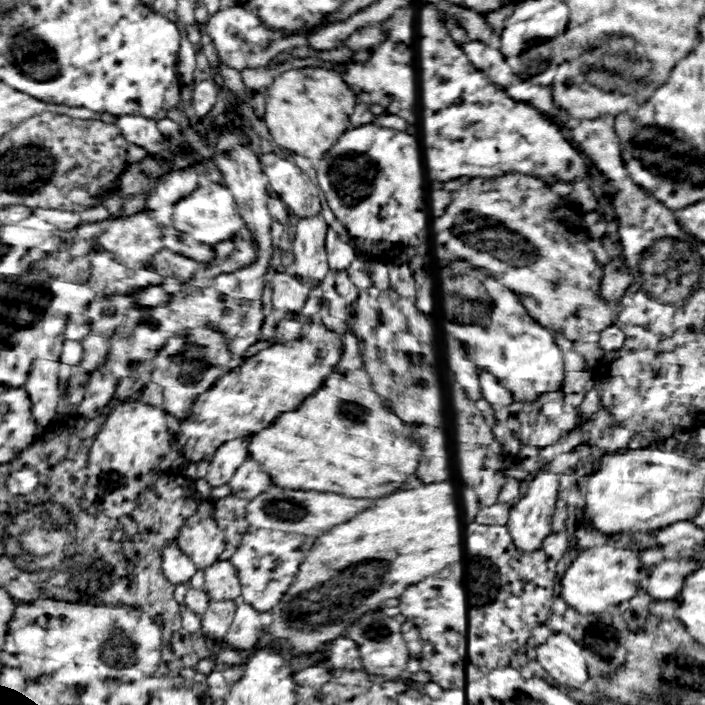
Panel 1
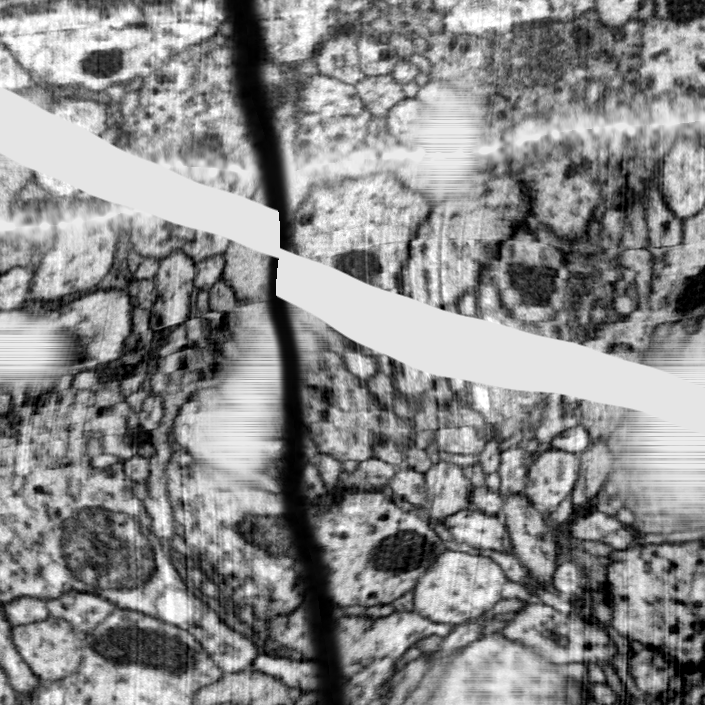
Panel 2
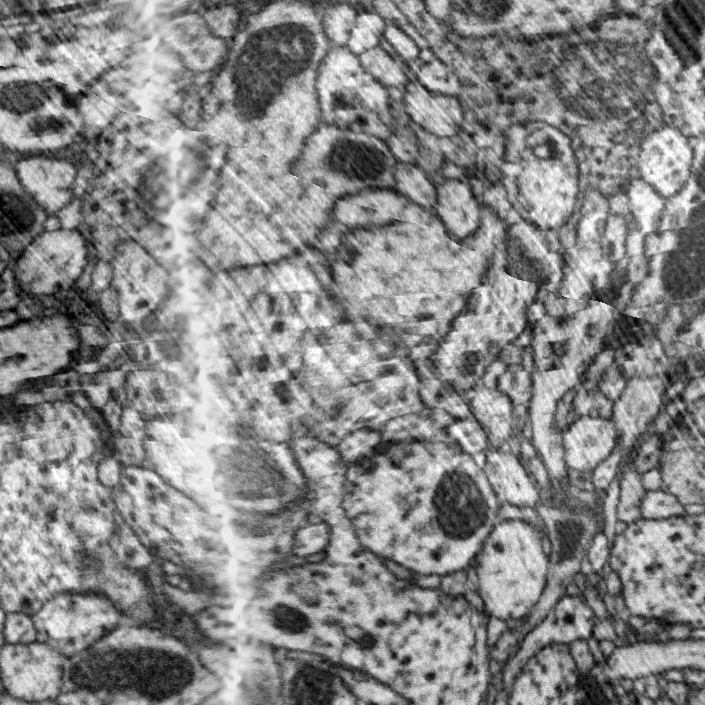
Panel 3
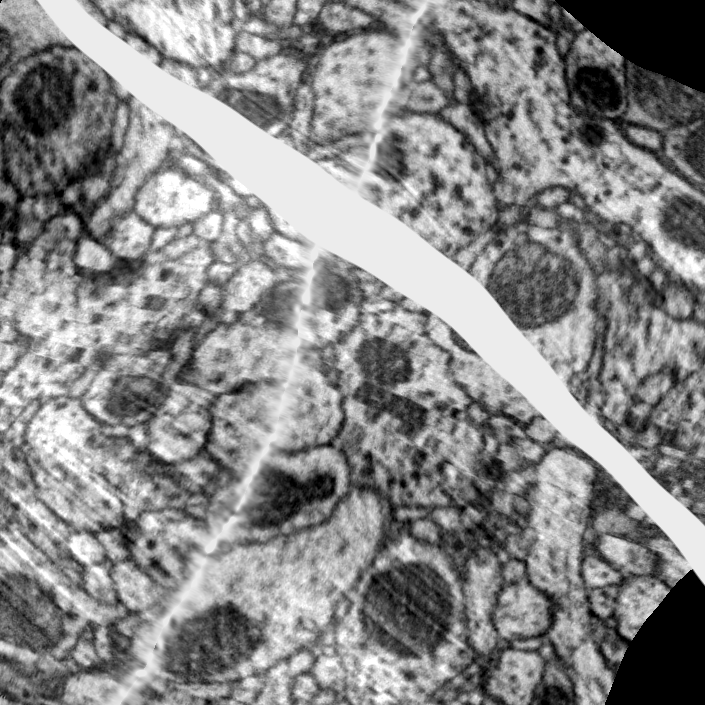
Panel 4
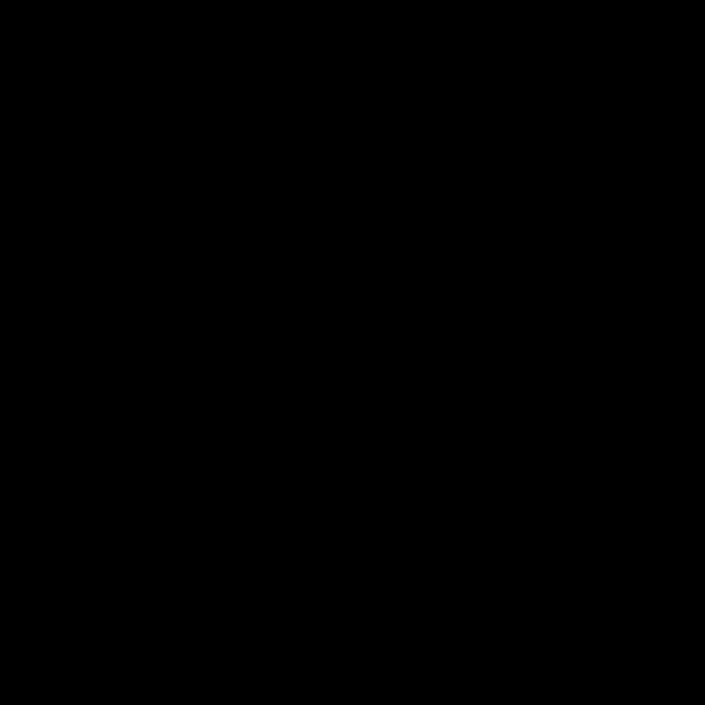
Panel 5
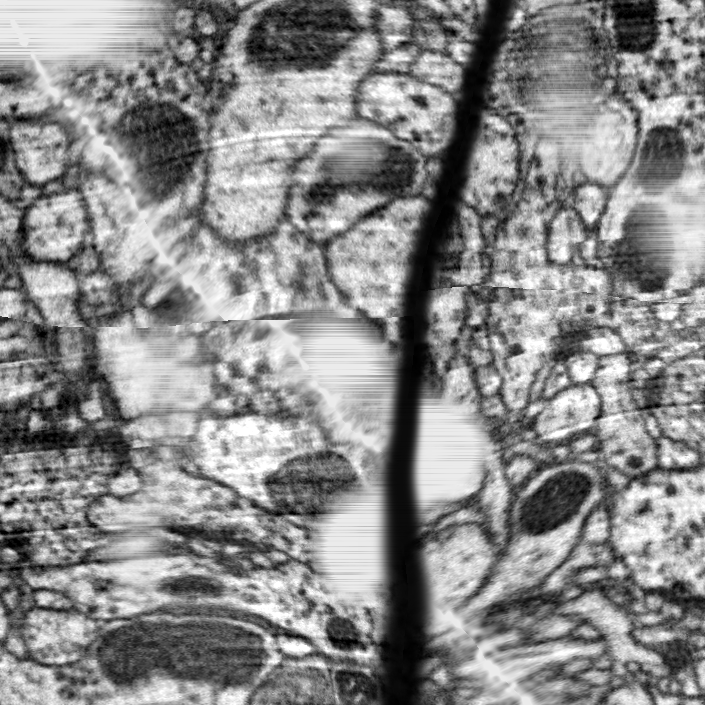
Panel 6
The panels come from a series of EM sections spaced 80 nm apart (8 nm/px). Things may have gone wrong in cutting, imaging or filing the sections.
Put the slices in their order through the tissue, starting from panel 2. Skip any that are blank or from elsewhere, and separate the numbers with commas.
2, 1, 3, 6, 4

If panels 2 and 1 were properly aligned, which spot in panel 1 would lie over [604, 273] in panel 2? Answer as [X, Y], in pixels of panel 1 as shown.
[115, 347]

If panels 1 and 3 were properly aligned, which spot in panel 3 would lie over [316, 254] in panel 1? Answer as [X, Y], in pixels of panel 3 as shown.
[486, 424]

